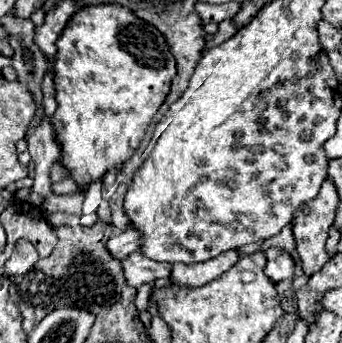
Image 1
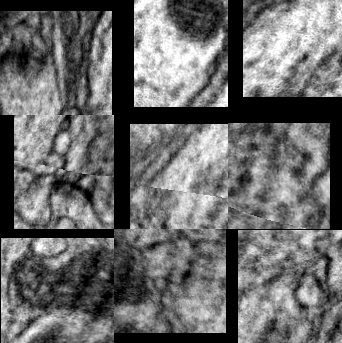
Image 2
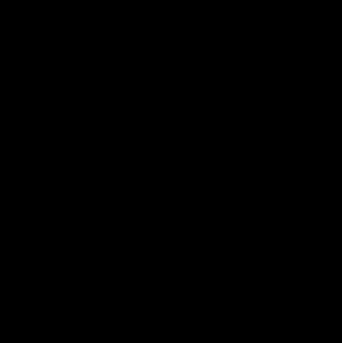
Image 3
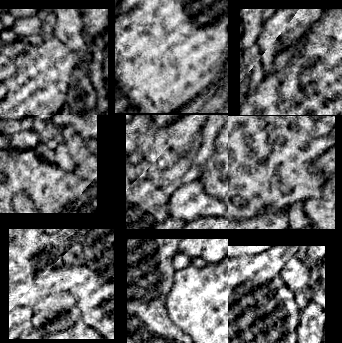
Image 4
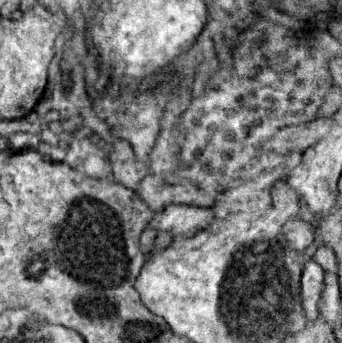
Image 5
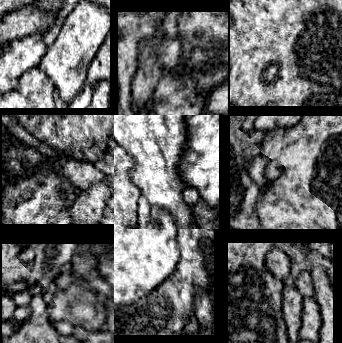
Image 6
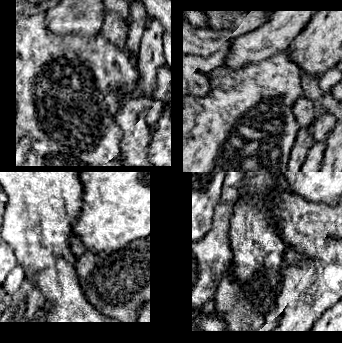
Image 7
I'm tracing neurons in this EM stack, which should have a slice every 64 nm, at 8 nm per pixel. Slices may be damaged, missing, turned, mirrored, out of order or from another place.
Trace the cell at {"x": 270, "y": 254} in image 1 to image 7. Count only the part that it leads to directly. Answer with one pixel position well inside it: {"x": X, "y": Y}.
{"x": 304, "y": 108}

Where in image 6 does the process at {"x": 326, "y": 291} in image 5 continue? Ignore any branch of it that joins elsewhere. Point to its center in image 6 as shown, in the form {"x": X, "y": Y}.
{"x": 312, "y": 321}

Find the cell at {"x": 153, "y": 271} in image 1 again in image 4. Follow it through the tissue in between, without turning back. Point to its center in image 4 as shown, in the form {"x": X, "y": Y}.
{"x": 213, "y": 243}

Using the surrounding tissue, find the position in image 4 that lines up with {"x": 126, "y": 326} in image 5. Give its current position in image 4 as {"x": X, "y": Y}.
{"x": 151, "y": 341}

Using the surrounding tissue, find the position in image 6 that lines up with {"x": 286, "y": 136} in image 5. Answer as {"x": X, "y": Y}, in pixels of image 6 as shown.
{"x": 39, "y": 21}

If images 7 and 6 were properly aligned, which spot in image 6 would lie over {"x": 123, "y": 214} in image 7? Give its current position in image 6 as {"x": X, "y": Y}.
{"x": 137, "y": 252}

